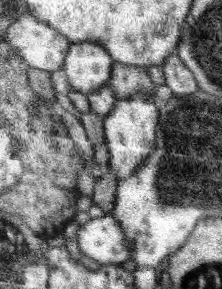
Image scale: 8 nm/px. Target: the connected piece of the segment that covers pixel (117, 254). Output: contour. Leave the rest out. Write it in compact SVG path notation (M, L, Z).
M111 214L82 224L76 235L80 254L101 264L121 264L131 259L129 239L119 220Z

